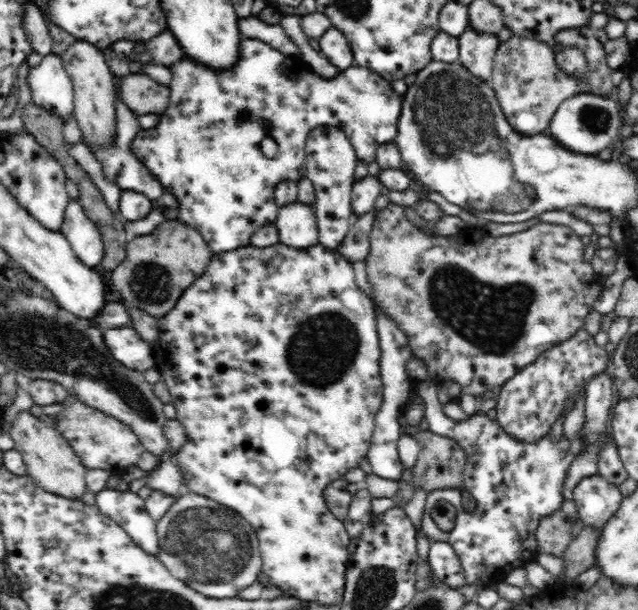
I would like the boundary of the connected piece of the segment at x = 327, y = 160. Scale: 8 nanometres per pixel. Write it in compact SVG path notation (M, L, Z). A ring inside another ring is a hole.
M318 126L307 137L306 178L313 182L315 201L313 204L318 223L319 245L336 250L346 239L354 218L351 207L351 192L358 156L342 129L334 126Z

